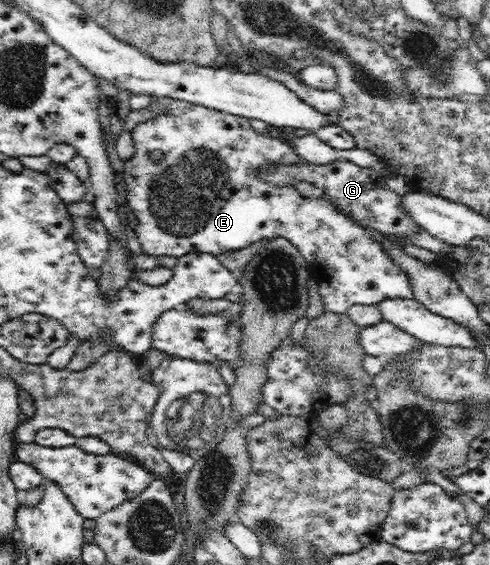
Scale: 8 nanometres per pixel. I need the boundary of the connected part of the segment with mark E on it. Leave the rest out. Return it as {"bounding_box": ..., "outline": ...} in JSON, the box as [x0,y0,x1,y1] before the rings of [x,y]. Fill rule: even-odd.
{"bounding_box":[123,97,413,314],"outline":[[[166,97],[154,98],[154,102],[147,108],[153,113],[153,118],[145,122],[139,123],[133,130],[133,141],[135,141],[135,154],[131,156],[129,160],[125,160],[125,171],[123,172],[123,179],[126,183],[126,199],[127,204],[133,210],[138,223],[136,225],[135,232],[138,236],[138,241],[142,247],[144,254],[154,257],[160,256],[175,256],[180,258],[189,252],[207,252],[215,256],[219,256],[222,252],[229,252],[229,250],[239,250],[239,248],[245,248],[264,239],[274,239],[277,237],[283,237],[290,240],[298,249],[299,252],[305,257],[308,262],[308,271],[310,276],[313,277],[319,286],[319,292],[321,294],[321,300],[325,311],[342,314],[348,313],[349,308],[357,304],[379,304],[382,300],[390,298],[413,298],[413,289],[411,289],[411,281],[407,277],[407,273],[399,267],[399,264],[393,263],[393,259],[383,251],[383,247],[367,233],[367,229],[359,223],[355,223],[353,219],[349,219],[347,215],[341,211],[335,209],[331,202],[327,201],[325,197],[321,195],[315,195],[311,199],[304,197],[293,186],[275,186],[269,184],[263,179],[257,178],[259,174],[259,168],[266,166],[268,170],[271,170],[273,166],[293,166],[300,160],[300,156],[294,151],[294,148],[290,145],[289,141],[279,135],[269,131],[263,133],[256,132],[249,123],[249,119],[244,116],[235,116],[226,114],[214,110],[213,108],[205,108],[197,104],[183,102],[183,100],[175,100]],[[153,150],[161,150],[162,159],[156,163],[151,162],[149,154]]]}

